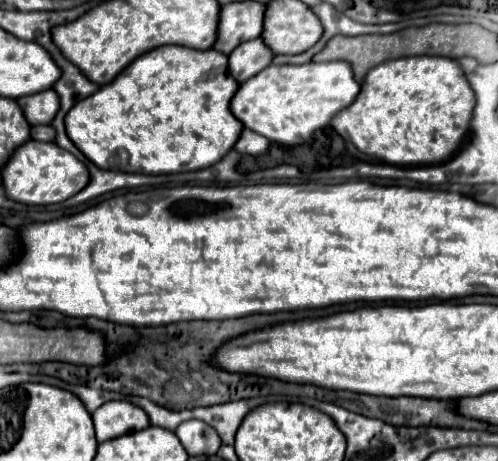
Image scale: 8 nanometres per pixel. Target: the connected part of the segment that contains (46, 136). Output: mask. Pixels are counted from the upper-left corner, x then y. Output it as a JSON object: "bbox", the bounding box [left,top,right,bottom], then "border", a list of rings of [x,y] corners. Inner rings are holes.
{"bbox":[30,126,54,142],"border":[[[36,126],[36,128],[30,128],[30,138],[32,140],[40,140],[40,142],[54,142],[54,128],[52,126]]]}

